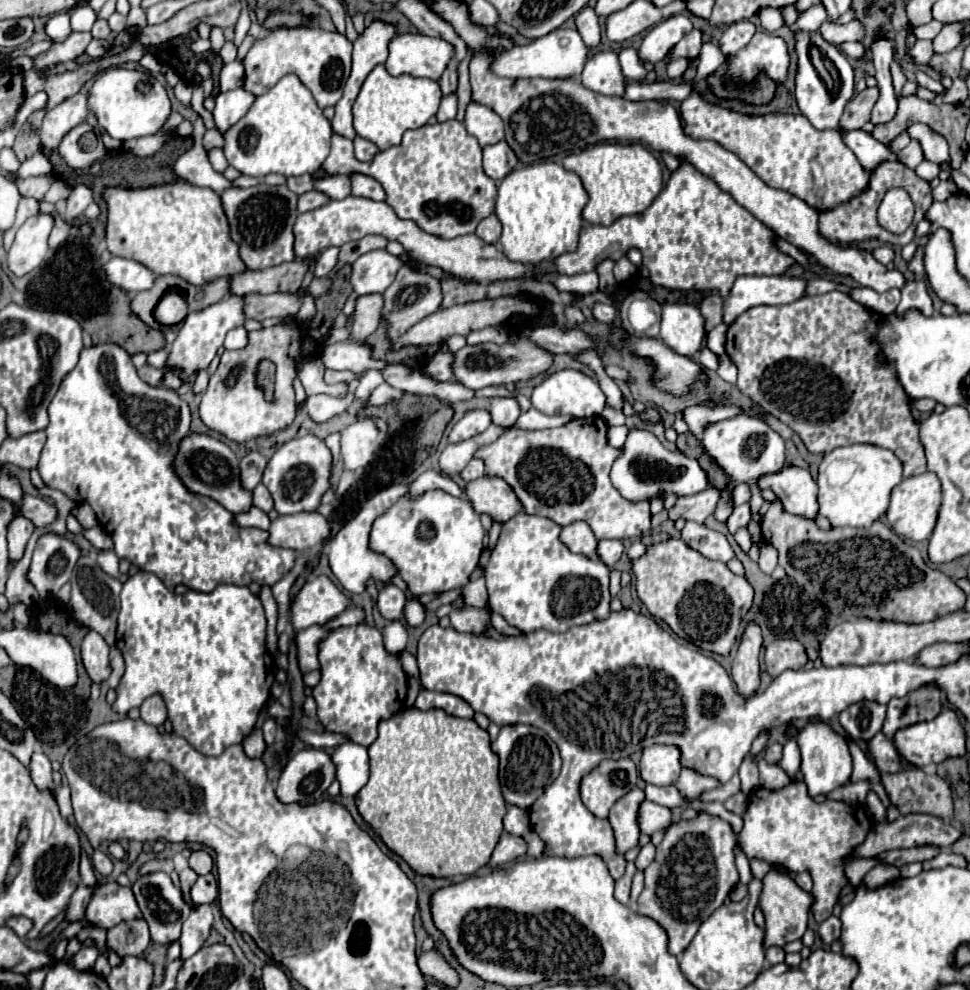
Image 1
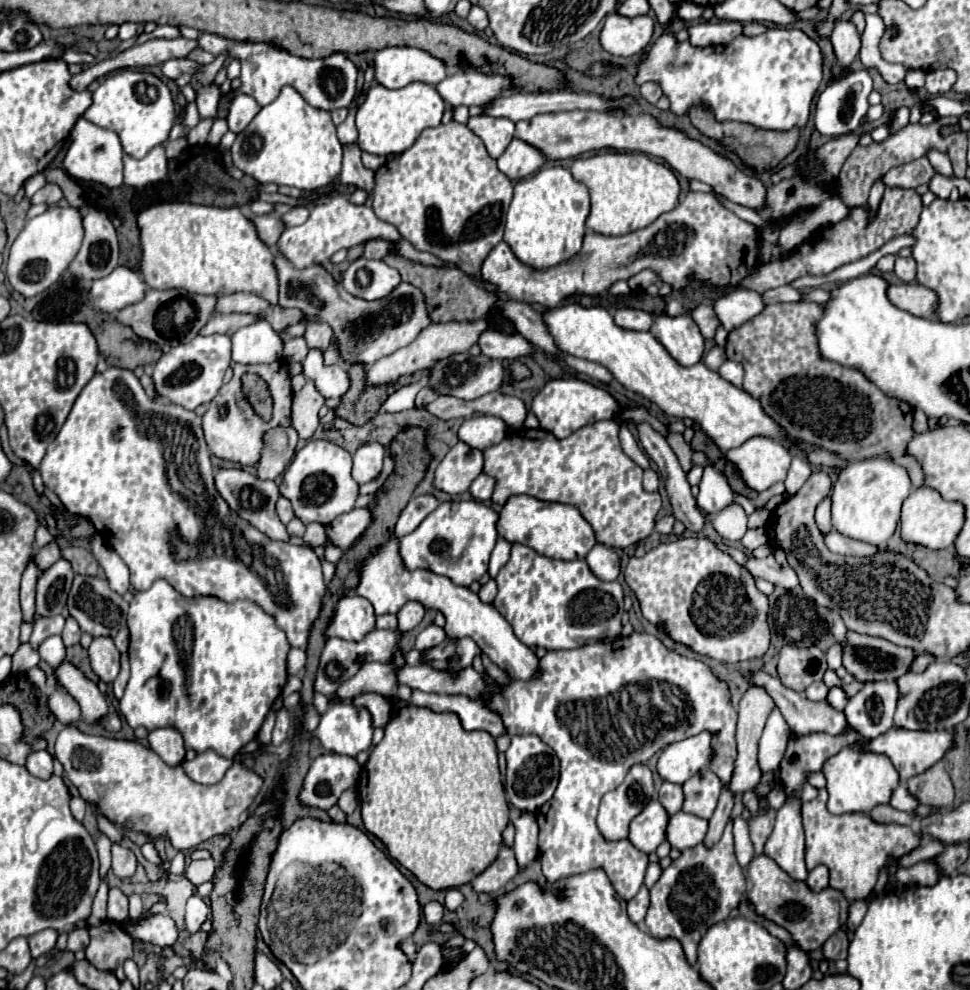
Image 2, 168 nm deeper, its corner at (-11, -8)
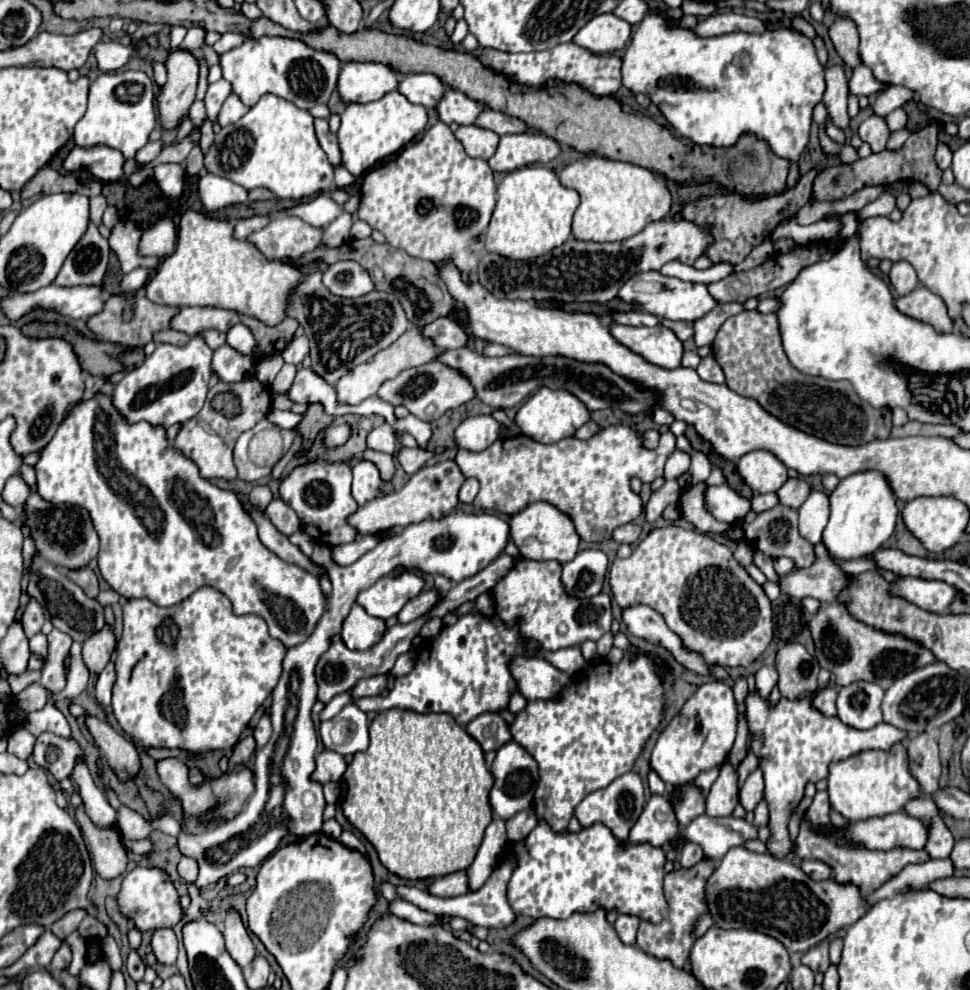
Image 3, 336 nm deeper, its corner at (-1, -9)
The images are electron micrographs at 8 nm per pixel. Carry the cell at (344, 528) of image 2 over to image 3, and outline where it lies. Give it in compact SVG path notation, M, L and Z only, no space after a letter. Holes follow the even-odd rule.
M447 460L435 466L425 466L421 468L417 474L411 476L411 480L397 492L375 498L371 502L367 502L365 506L361 506L353 516L349 516L349 522L357 528L359 534L373 534L377 530L383 528L405 528L409 524L417 524L421 520L427 518L441 518L441 516L449 516L449 512L455 512L459 500L457 500L457 492L461 488L461 484L465 482L459 466L455 464L455 460Z

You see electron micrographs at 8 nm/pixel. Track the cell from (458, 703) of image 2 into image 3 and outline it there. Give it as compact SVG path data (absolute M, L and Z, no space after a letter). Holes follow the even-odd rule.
M489 712L477 716L467 726L467 732L481 744L483 752L497 750L503 744L507 744L509 740L513 740L509 724L499 714L489 714Z

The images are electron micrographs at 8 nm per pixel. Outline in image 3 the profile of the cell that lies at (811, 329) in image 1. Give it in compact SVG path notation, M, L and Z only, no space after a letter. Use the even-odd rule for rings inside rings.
M751 310L731 316L717 332L711 348L715 360L725 372L725 384L739 396L757 400L769 414L777 416L785 424L827 442L845 446L861 446L875 438L889 438L889 412L885 422L885 412L867 402L863 404L849 382L829 382L805 376L789 364L781 346L775 314L759 314L757 310Z

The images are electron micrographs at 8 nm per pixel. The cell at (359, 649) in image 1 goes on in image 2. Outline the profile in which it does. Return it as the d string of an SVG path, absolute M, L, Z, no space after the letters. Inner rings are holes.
M359 693L353 703L355 707L367 707L367 711L371 711L373 727L385 727L397 713L393 699L379 693Z

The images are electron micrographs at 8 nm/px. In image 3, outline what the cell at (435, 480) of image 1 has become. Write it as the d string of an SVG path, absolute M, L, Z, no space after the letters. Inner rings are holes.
M365 536L361 540L357 538L357 540L349 542L349 544L331 548L331 558L339 566L349 566L349 564L357 562L365 552L369 552L371 548L375 548L377 542L379 542L379 538L375 538L375 536Z

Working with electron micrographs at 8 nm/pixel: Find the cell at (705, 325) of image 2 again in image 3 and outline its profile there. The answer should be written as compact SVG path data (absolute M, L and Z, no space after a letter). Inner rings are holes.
M661 320L661 324L663 324L665 328L671 328L671 330L675 332L675 336L677 336L681 342L685 342L687 338L691 338L691 336L693 336L693 324L691 324L691 322L673 322L673 320Z

